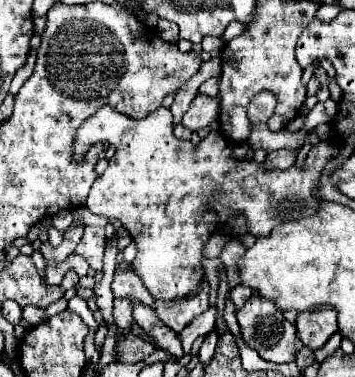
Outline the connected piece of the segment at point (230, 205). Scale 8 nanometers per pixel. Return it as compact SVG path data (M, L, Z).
M102 106L80 126L76 142L108 142L116 148L108 170L92 184L86 206L98 216L120 220L130 232L138 246L132 268L156 300L180 298L196 288L196 282L204 278L202 246L236 212L246 214L248 232L254 236L268 236L284 218L314 214L320 200L312 196L312 186L324 162L336 154L336 146L320 141L312 146L302 168L264 170L256 162L236 160L218 132L210 132L196 148L192 142L178 140L172 134L168 108L136 120Z

